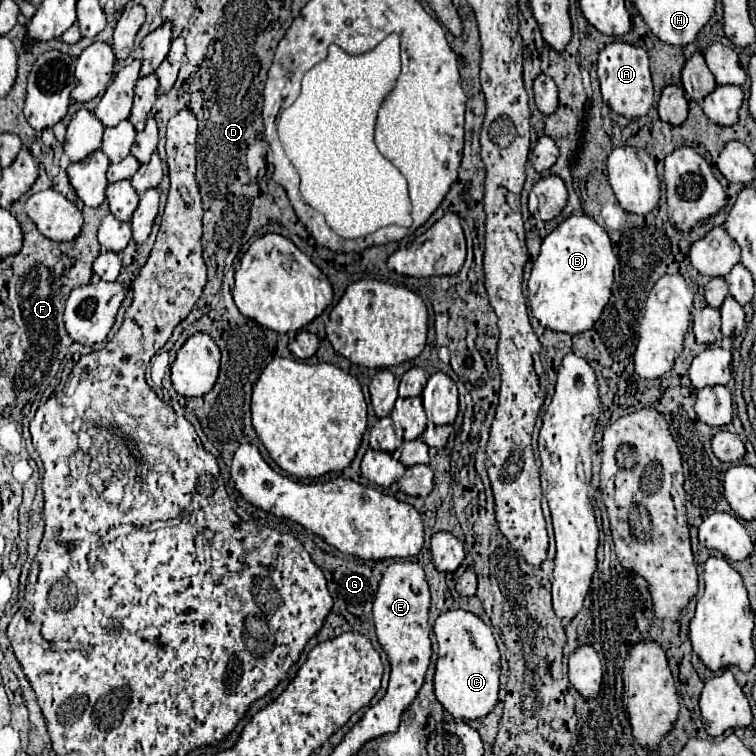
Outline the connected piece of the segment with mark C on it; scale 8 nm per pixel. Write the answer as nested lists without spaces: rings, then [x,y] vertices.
[[[453,609],[441,613],[433,625],[439,643],[435,663],[435,697],[455,719],[481,719],[489,715],[497,703],[499,693],[499,649],[493,639],[491,627],[485,625],[475,613]]]

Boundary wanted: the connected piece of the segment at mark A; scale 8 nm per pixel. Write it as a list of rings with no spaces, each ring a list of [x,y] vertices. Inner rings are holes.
[[[613,41],[599,51],[597,73],[599,73],[599,81],[601,81],[603,101],[615,113],[633,119],[633,117],[645,115],[651,109],[651,105],[653,105],[653,83],[651,83],[651,75],[649,75],[649,57],[647,57],[645,49],[631,45],[631,43]]]

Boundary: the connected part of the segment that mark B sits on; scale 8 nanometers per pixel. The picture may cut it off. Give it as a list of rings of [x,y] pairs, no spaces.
[[[569,215],[543,239],[541,253],[533,263],[527,285],[533,315],[551,331],[575,335],[591,329],[609,303],[615,263],[607,231],[589,215]]]

